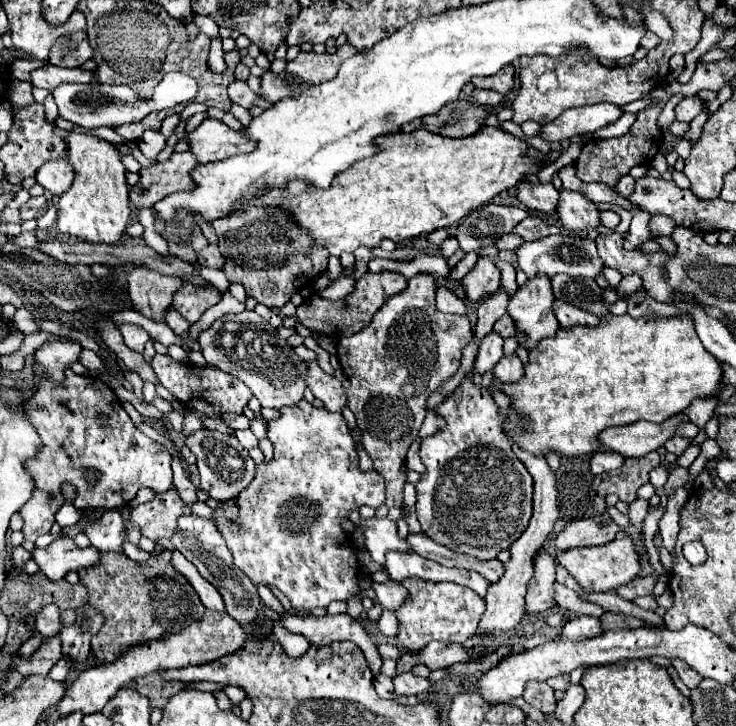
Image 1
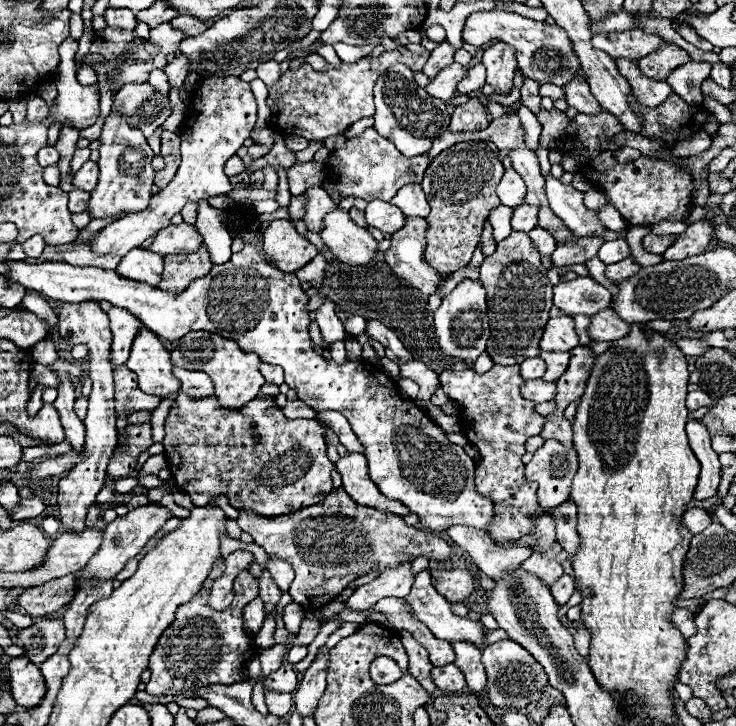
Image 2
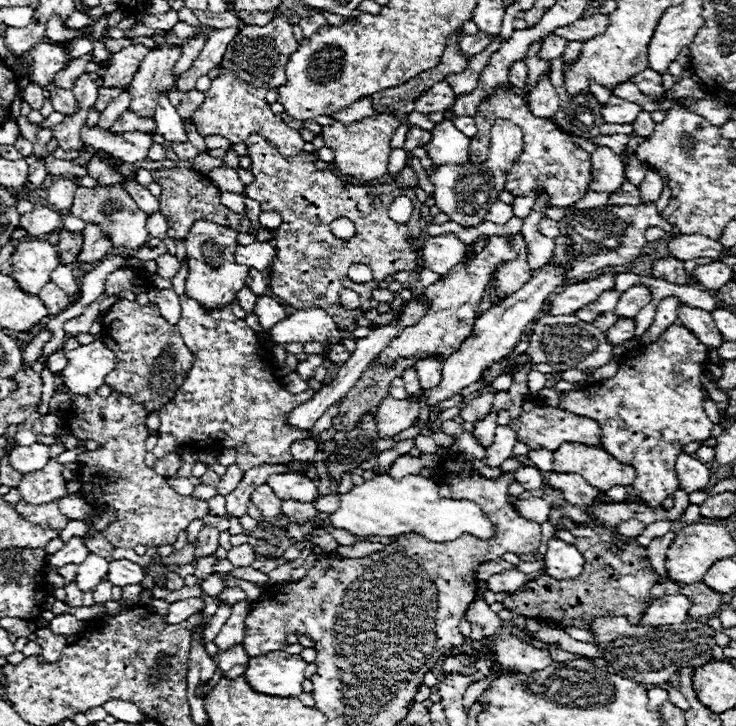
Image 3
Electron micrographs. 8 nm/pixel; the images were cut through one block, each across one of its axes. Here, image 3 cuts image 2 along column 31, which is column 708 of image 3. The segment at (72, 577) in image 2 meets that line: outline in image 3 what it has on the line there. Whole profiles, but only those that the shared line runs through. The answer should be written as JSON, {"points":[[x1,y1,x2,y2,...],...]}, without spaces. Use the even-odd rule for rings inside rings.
{"points":[[696,582,696,584,686,584,682,586,682,594,688,596,690,600,690,610,688,614,692,618,700,618,700,616,712,616,712,614,718,614,720,610,720,594,714,592,712,588,708,588,706,584,702,582]]}

